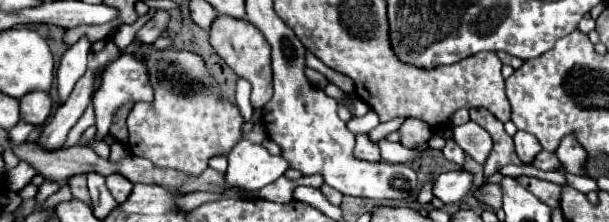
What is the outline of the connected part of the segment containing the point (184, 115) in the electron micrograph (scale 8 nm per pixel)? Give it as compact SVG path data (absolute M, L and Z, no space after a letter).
M138 43L138 49L132 53L136 59L140 59L148 71L148 81L154 89L154 101L138 101L134 103L130 115L128 115L128 147L134 155L144 157L152 161L160 169L176 169L190 175L202 175L208 169L208 159L216 155L228 155L230 149L242 139L242 125L244 117L236 103L224 99L220 95L220 85L216 83L214 75L210 73L210 67L206 61L192 53L192 51L176 51L172 47L168 49L156 49L152 43Z

